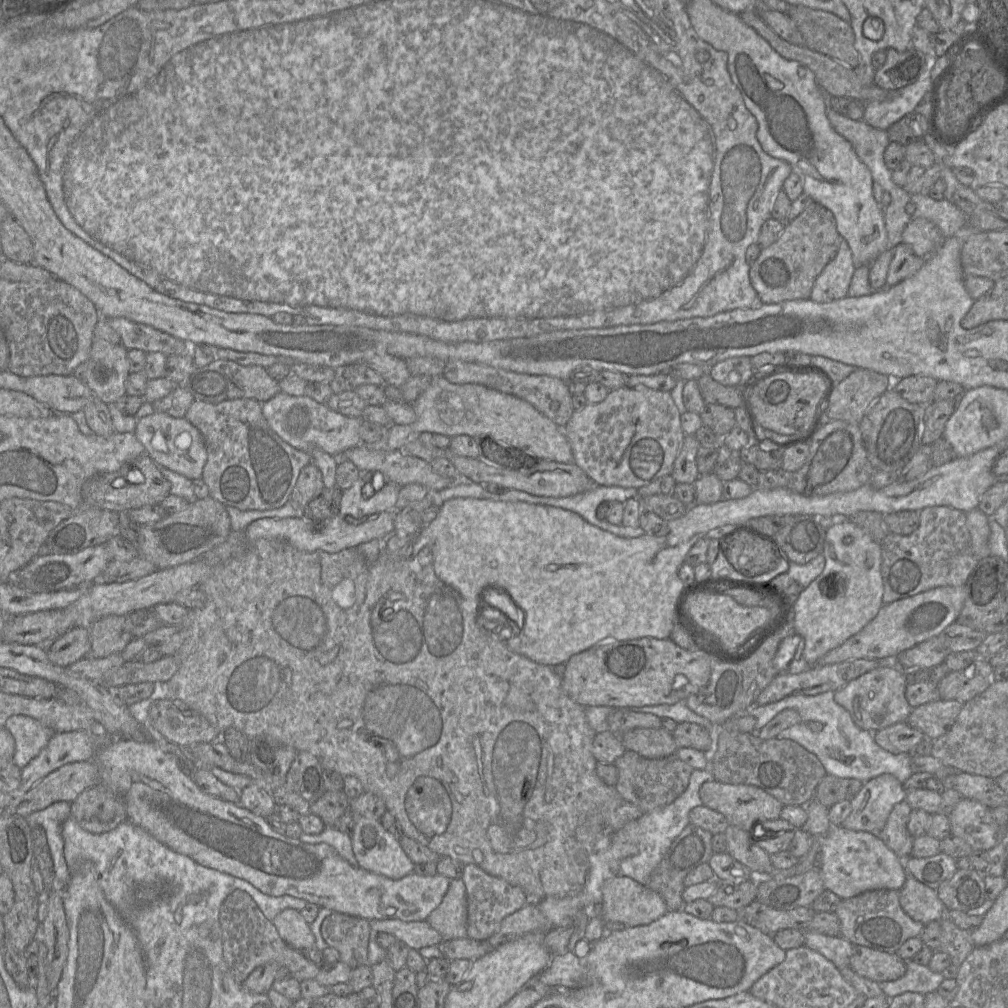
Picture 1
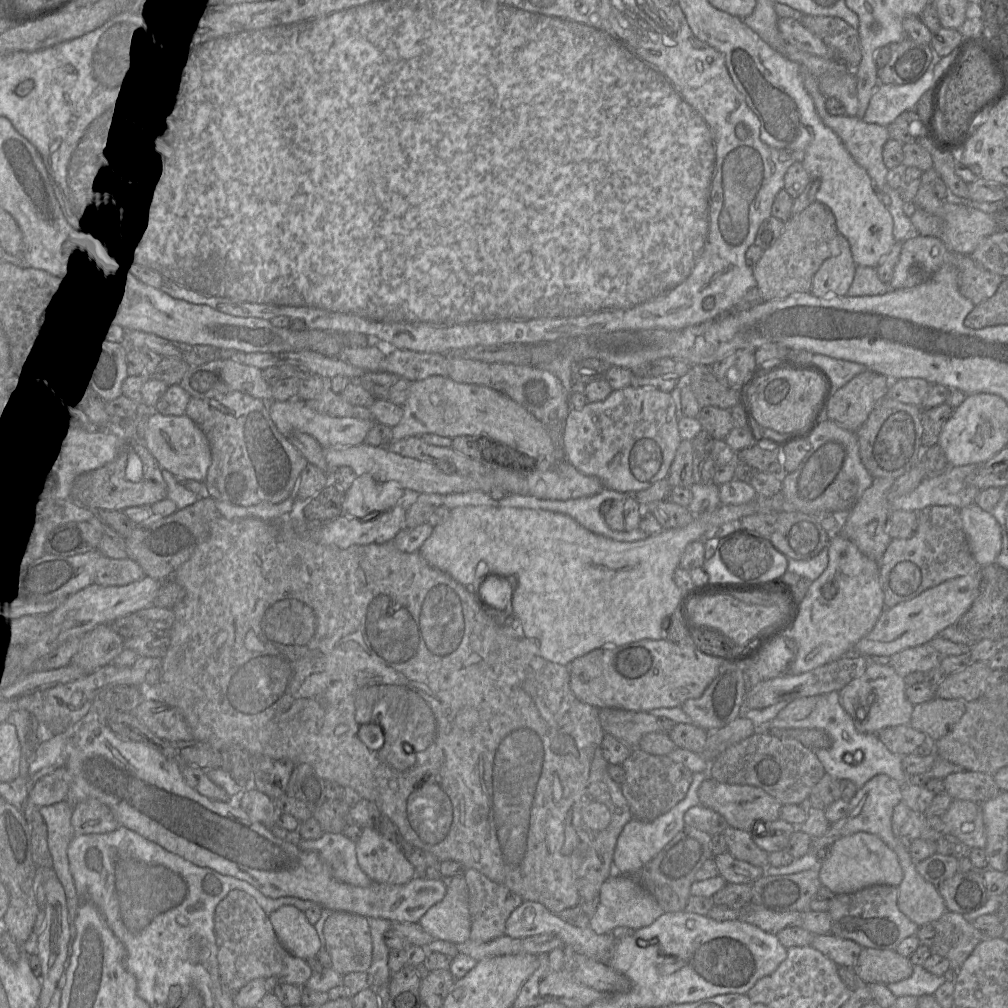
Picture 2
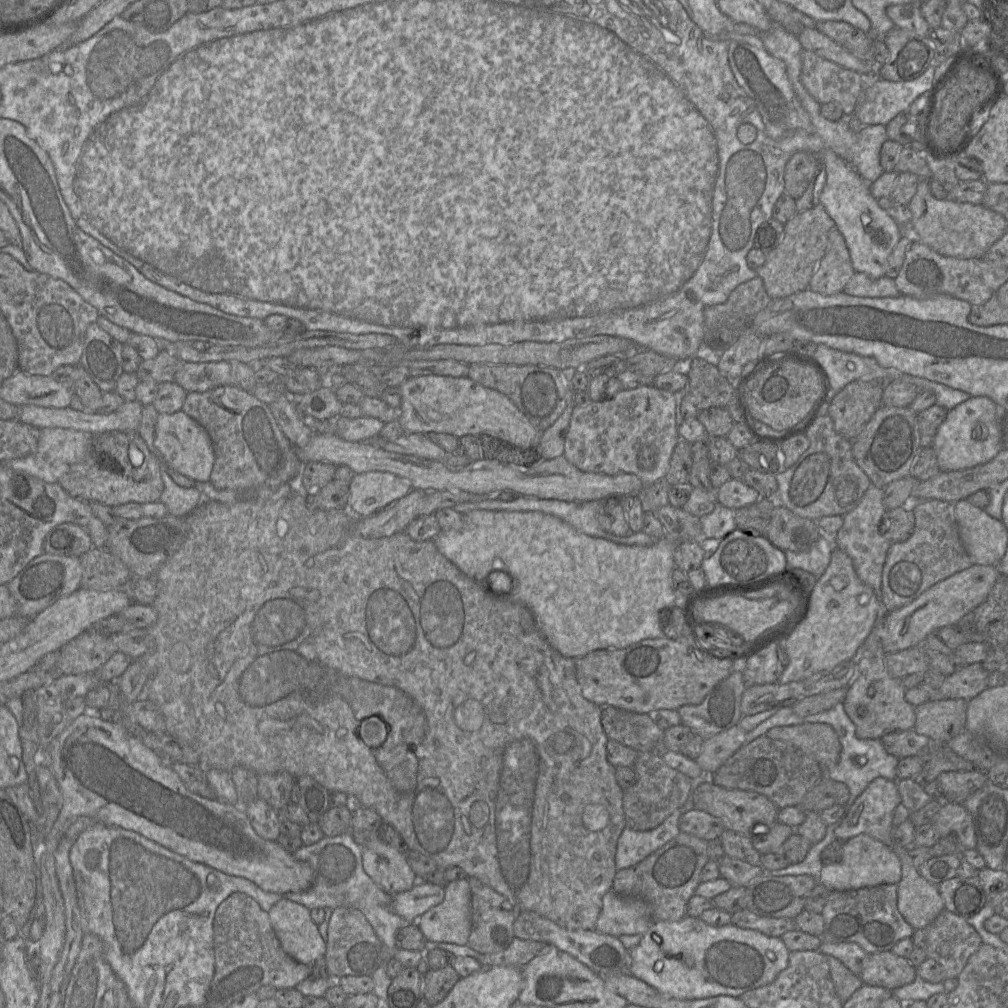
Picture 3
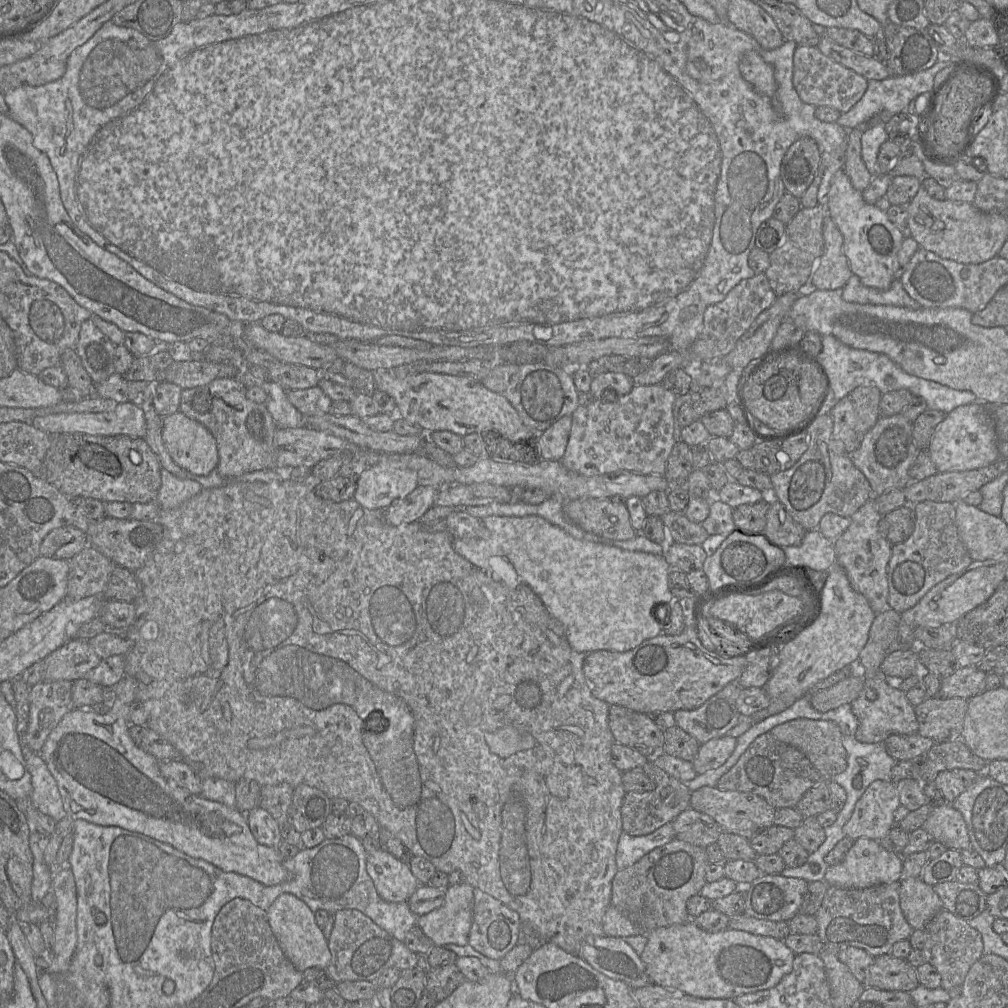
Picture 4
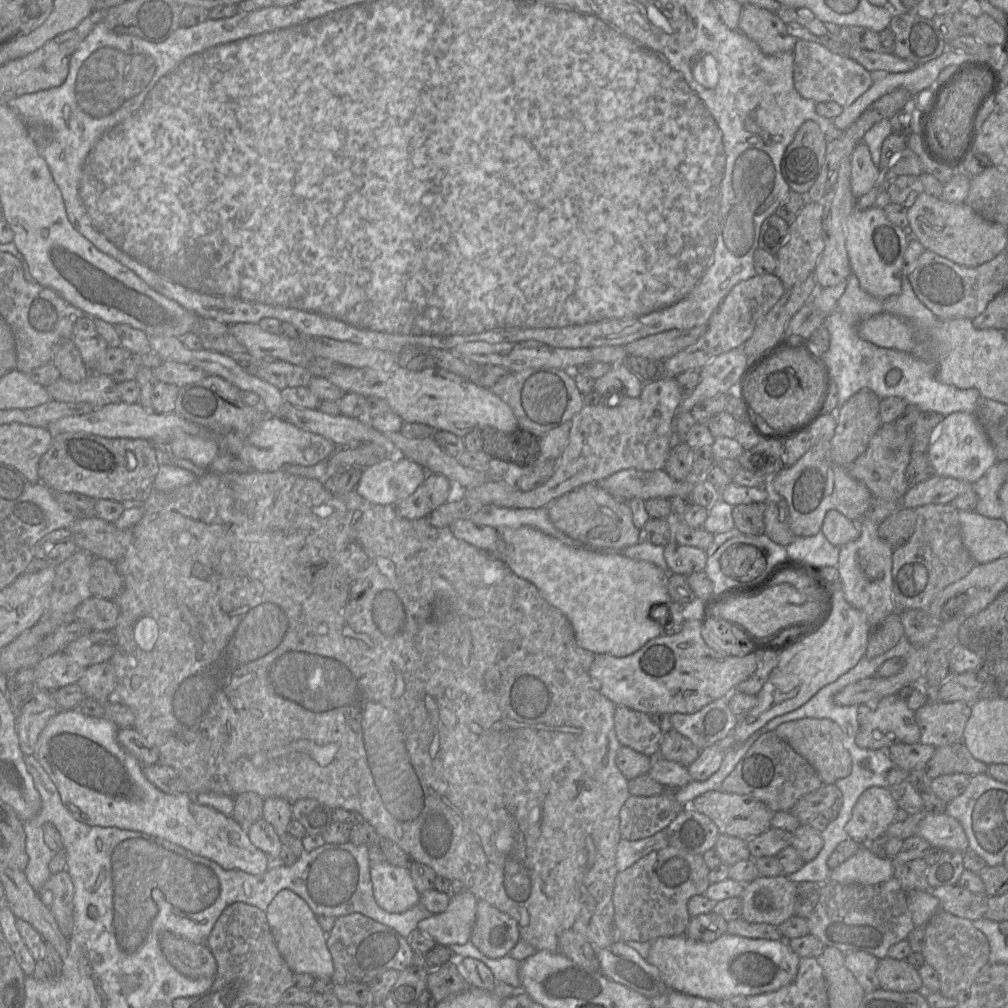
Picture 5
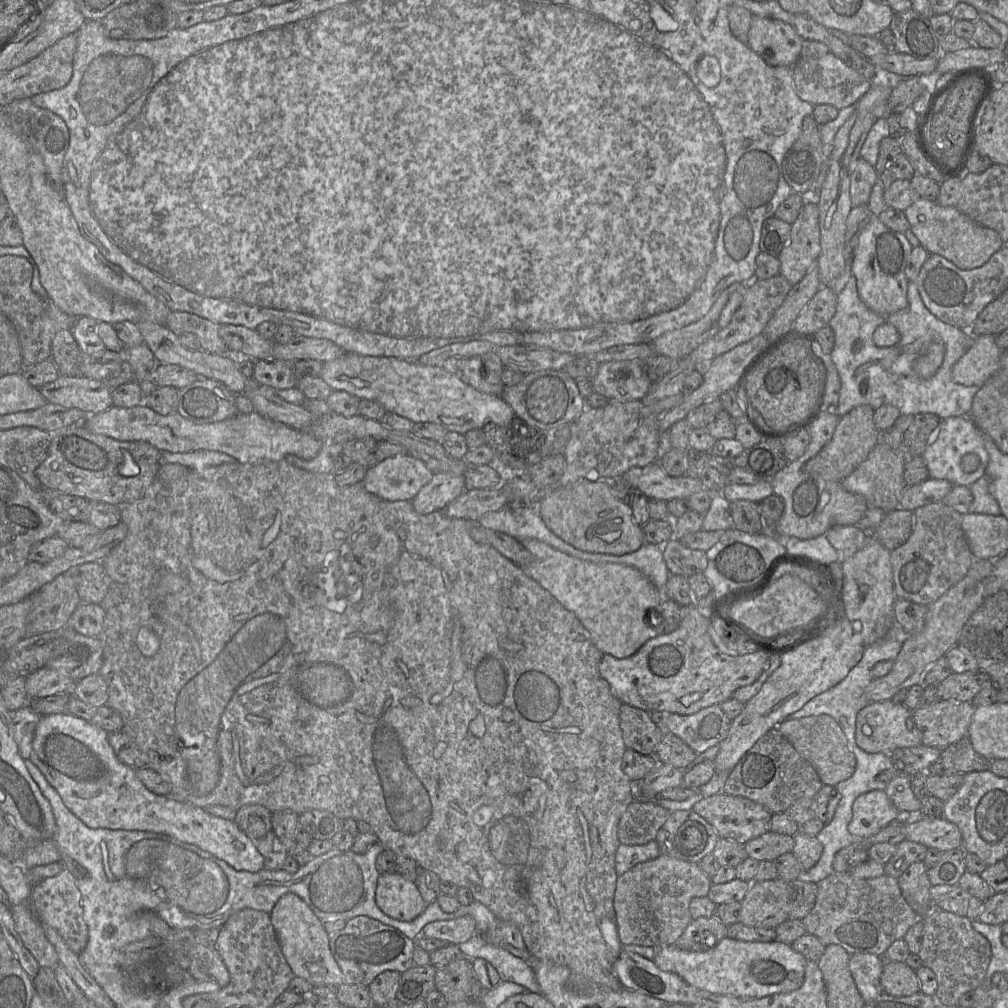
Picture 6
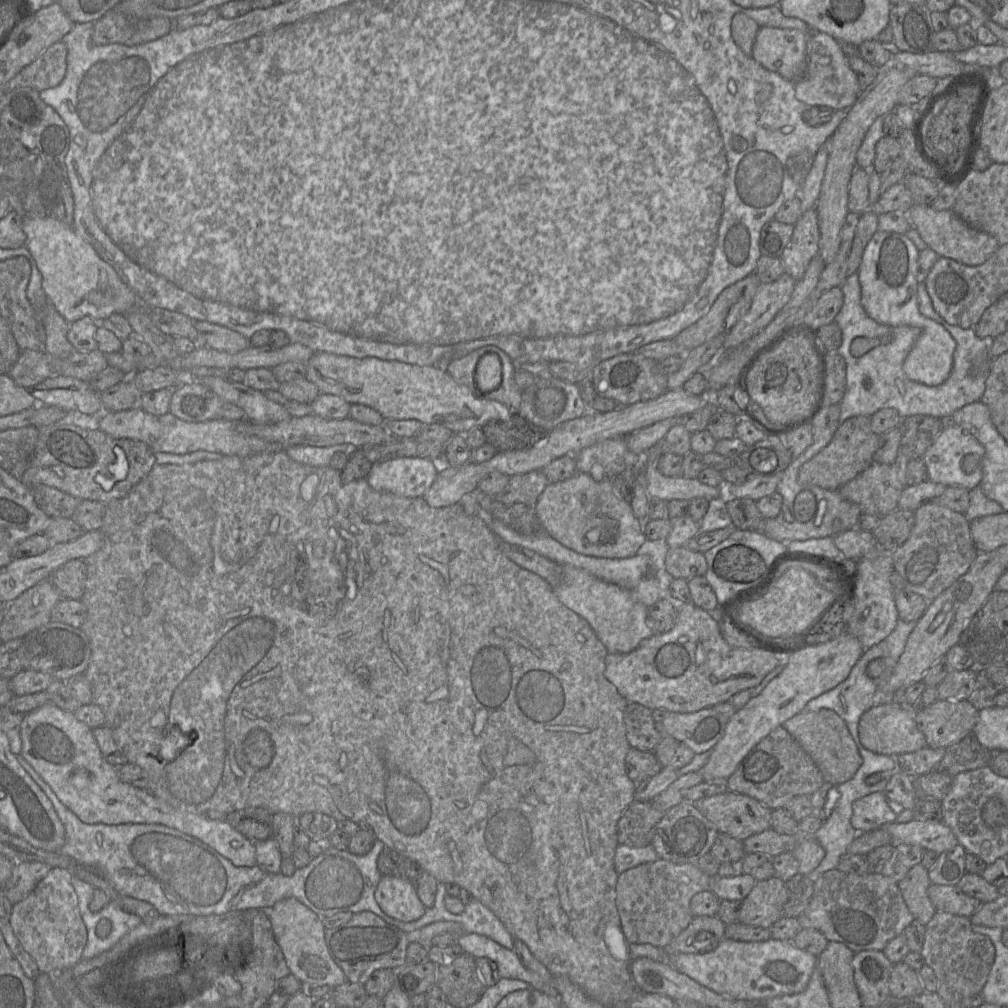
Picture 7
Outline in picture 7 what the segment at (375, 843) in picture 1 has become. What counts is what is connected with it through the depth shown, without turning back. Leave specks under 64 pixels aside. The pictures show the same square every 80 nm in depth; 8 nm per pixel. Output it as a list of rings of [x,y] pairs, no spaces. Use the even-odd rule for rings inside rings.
[[[381,876],[375,900],[387,916],[401,922],[416,921],[427,909],[418,897],[415,884],[400,876]]]

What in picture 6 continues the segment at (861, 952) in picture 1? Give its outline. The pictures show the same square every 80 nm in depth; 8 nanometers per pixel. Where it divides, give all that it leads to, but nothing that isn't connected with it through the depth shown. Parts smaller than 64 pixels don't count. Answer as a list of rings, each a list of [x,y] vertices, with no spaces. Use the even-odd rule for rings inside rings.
[[[886,960],[880,982],[883,991],[892,996],[911,996],[920,991],[916,971],[905,962]]]

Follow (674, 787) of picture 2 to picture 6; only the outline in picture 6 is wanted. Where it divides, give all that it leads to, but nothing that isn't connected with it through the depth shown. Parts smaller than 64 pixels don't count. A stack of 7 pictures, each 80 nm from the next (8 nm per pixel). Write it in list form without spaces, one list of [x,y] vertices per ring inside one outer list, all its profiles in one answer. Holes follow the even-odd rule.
[[[634,800],[618,824],[618,838],[624,845],[644,845],[656,839],[670,812],[658,804]]]

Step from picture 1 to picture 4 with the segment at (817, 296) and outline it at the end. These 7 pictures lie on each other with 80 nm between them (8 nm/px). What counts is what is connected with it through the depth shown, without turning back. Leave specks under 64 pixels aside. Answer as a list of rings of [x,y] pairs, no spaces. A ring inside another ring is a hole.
[[[829,214],[823,222],[824,248],[811,275],[810,288],[842,289],[853,275],[843,251],[843,236]]]

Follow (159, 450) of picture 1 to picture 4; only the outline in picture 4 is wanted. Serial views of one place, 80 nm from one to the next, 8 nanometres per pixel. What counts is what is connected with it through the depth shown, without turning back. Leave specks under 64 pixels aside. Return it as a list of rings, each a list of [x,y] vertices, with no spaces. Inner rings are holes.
[[[182,412],[163,417],[162,441],[173,461],[192,474],[206,476],[218,466],[215,438]]]

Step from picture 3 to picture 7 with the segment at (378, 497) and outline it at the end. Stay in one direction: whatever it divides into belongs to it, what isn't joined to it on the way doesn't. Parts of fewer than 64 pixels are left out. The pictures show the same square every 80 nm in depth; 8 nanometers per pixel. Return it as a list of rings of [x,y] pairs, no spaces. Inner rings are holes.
[[[396,457],[373,463],[366,479],[376,491],[407,498],[422,497],[437,477],[439,462],[426,457]]]

